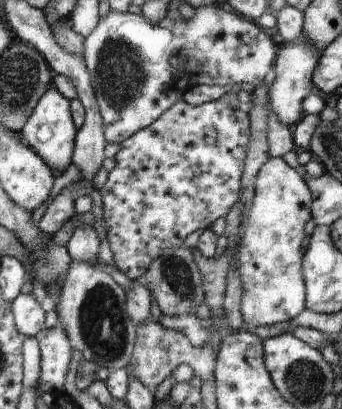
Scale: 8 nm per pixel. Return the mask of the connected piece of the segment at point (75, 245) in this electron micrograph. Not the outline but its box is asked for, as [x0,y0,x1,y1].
[66,216,101,266]

